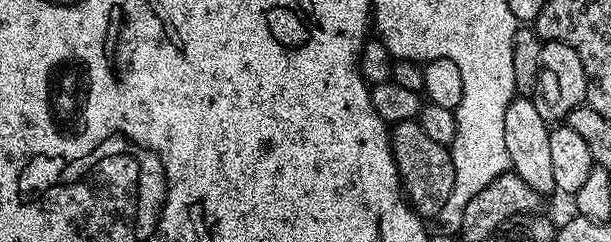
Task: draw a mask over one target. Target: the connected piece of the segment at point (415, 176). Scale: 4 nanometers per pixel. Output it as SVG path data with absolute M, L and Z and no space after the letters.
M417 120L392 125L391 143L403 191L409 203L413 205L413 211L422 218L440 217L443 206L447 206L447 198L451 198L455 186L452 151L446 145L434 142L428 134L423 134Z

